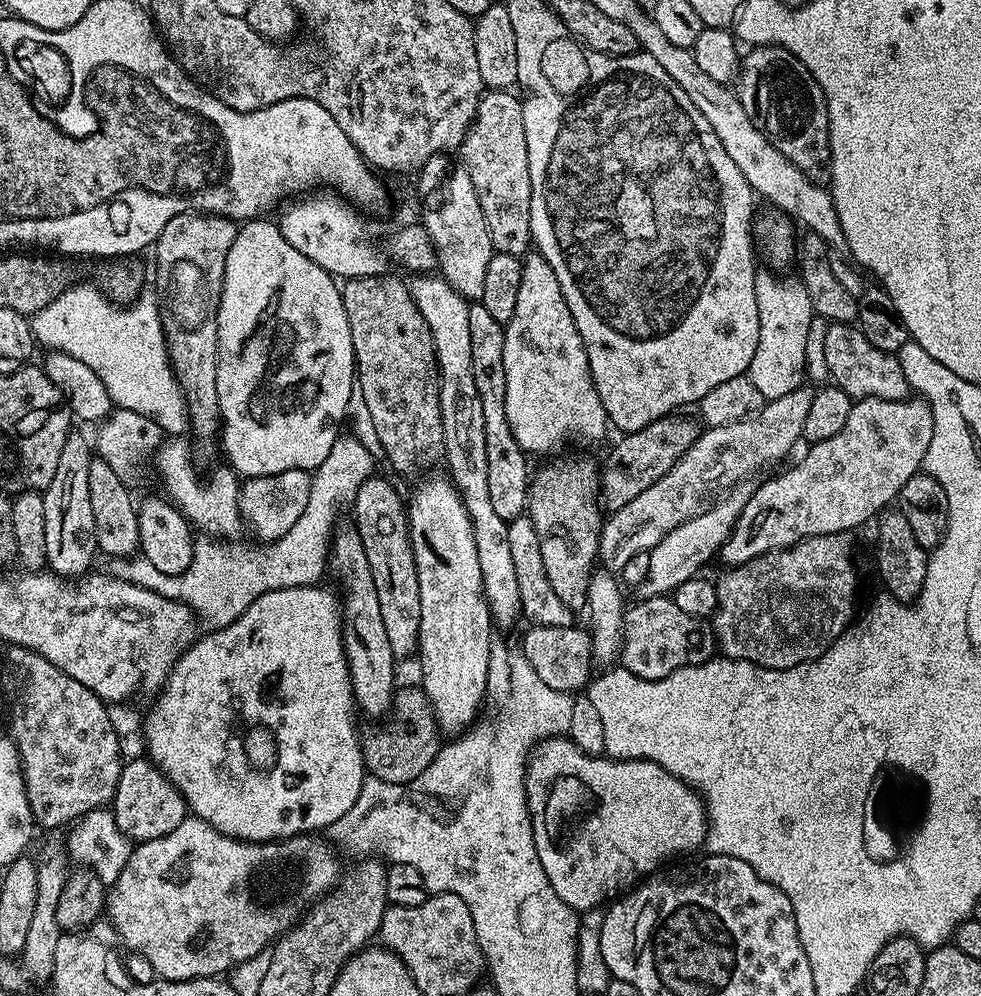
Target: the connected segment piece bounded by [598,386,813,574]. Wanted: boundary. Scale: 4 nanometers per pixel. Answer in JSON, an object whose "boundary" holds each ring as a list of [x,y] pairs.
{"boundary":[[[802,386],[790,394],[782,394],[782,398],[767,401],[759,412],[749,416],[746,420],[730,422],[726,426],[705,427],[701,431],[700,437],[694,442],[694,446],[690,446],[690,450],[686,450],[683,458],[672,467],[670,474],[662,474],[662,478],[658,478],[658,482],[654,482],[654,486],[650,486],[650,490],[642,490],[642,494],[638,494],[638,498],[626,502],[626,506],[622,506],[622,510],[611,513],[603,521],[600,530],[599,563],[607,571],[619,574],[626,566],[626,562],[630,562],[630,558],[643,552],[651,552],[654,546],[658,546],[658,542],[662,542],[662,538],[666,538],[666,534],[670,534],[672,530],[682,526],[682,522],[686,522],[712,507],[714,501],[721,494],[727,493],[737,484],[752,478],[748,476],[762,471],[767,464],[782,459],[796,443],[801,443],[802,426],[806,422],[806,413],[810,410],[812,393],[811,387]]]}

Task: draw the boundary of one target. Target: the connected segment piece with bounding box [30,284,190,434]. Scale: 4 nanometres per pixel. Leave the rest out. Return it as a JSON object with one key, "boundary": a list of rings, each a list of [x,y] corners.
{"boundary":[[[76,284],[65,287],[64,291],[59,292],[55,298],[48,303],[42,310],[38,310],[31,317],[32,335],[37,345],[45,344],[45,349],[53,352],[65,352],[70,358],[78,358],[78,362],[84,363],[85,366],[90,366],[90,370],[94,370],[94,374],[98,374],[98,378],[102,378],[102,386],[106,386],[106,390],[110,394],[113,405],[117,409],[124,409],[126,411],[133,411],[136,414],[142,414],[148,419],[152,419],[161,428],[164,434],[184,434],[189,431],[190,425],[188,423],[188,407],[184,401],[184,395],[180,389],[180,384],[176,380],[176,375],[172,369],[171,362],[168,361],[168,344],[164,340],[164,327],[160,321],[160,302],[152,290],[145,290],[127,306],[121,306],[108,299],[99,287],[91,288],[88,284]]]}

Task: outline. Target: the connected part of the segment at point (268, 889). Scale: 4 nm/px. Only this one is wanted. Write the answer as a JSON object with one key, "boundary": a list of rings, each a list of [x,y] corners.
{"boundary":[[[189,815],[170,834],[131,849],[125,869],[107,889],[107,919],[114,926],[119,943],[152,964],[159,979],[219,977],[279,940],[339,881],[340,860],[335,850],[320,838],[305,834],[263,842],[236,840],[214,830],[205,820]]]}

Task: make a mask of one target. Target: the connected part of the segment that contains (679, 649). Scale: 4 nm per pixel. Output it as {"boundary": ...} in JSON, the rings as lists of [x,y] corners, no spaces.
{"boundary":[[[655,596],[652,599],[640,600],[636,602],[636,606],[632,607],[632,605],[625,611],[624,616],[624,624],[623,624],[623,642],[621,644],[621,655],[620,662],[621,665],[630,670],[632,674],[636,677],[640,677],[646,681],[656,681],[661,680],[664,677],[668,677],[669,674],[674,673],[679,668],[684,668],[686,665],[690,663],[699,663],[702,659],[707,657],[707,654],[704,649],[700,648],[702,644],[702,624],[701,621],[696,620],[690,614],[685,614],[681,609],[679,609],[678,605],[673,602],[670,596]]]}

